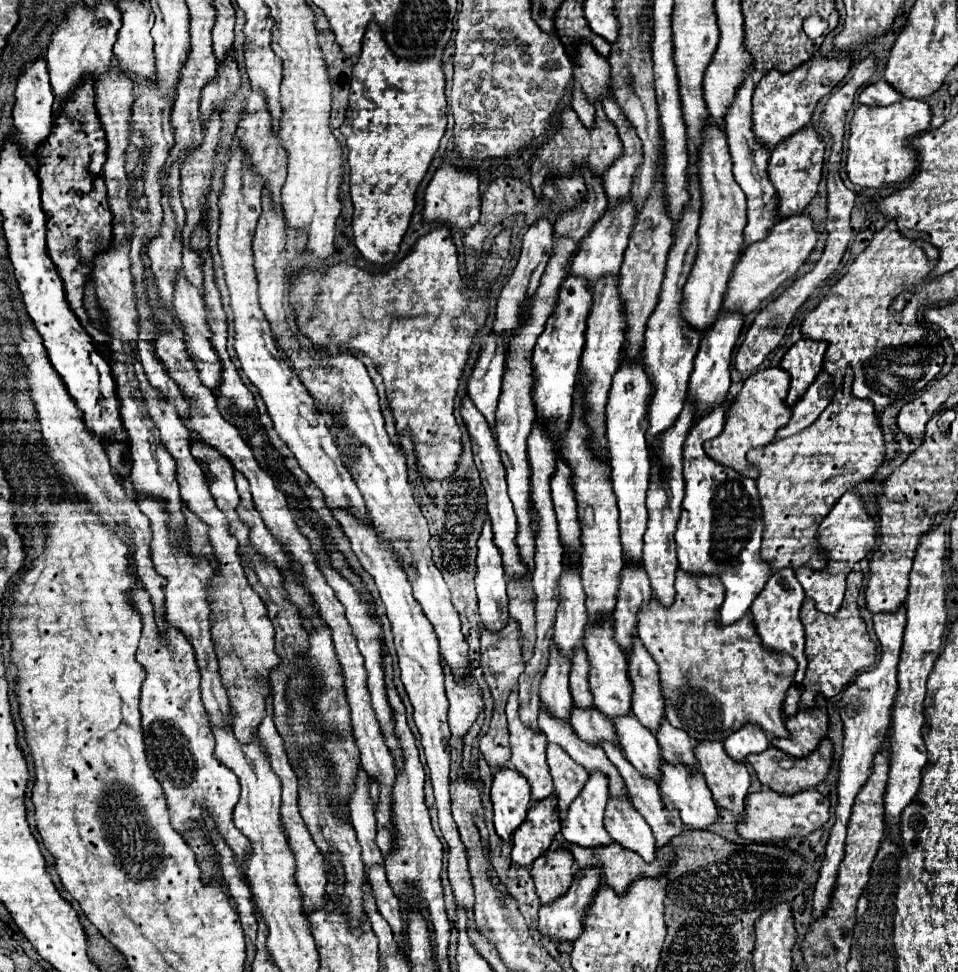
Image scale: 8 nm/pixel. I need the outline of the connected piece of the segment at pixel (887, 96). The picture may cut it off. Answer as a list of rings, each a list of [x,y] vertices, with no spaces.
[[[877,82],[877,84],[869,84],[865,86],[865,90],[859,94],[859,102],[865,106],[889,106],[893,102],[901,100],[901,94],[897,90],[893,90],[889,84],[885,82]]]

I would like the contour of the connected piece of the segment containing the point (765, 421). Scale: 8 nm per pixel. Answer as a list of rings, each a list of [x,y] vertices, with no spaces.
[[[767,368],[751,374],[727,412],[723,432],[717,438],[705,442],[707,456],[733,470],[749,470],[751,464],[745,458],[747,452],[751,448],[761,448],[773,442],[777,430],[783,428],[791,418],[791,408],[785,404],[787,390],[789,390],[789,376],[787,372],[783,372],[783,368]]]

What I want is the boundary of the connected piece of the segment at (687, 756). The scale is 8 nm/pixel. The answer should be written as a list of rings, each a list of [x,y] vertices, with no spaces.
[[[667,718],[661,720],[657,732],[657,742],[659,742],[659,750],[663,760],[671,762],[671,764],[687,764],[689,768],[695,768],[695,752],[693,748],[697,746],[697,740],[691,740],[691,736],[687,736],[687,732],[671,728],[671,724],[667,724]]]

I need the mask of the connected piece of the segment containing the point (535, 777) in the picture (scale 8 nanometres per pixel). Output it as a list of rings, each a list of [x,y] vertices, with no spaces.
[[[517,690],[511,692],[507,700],[507,720],[511,734],[511,766],[521,772],[531,786],[531,802],[543,800],[553,794],[551,774],[547,772],[545,748],[547,738],[541,730],[529,728],[519,720],[519,700]]]

